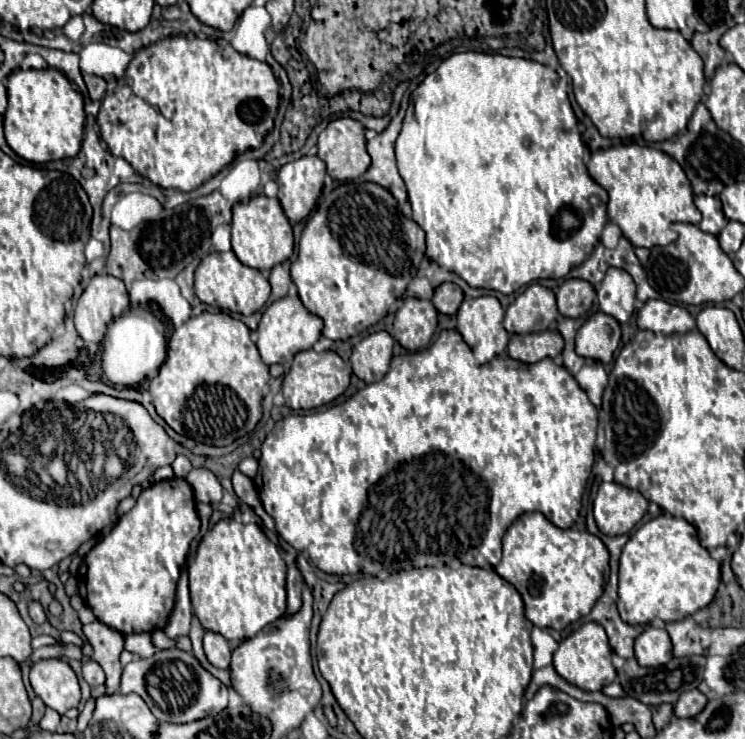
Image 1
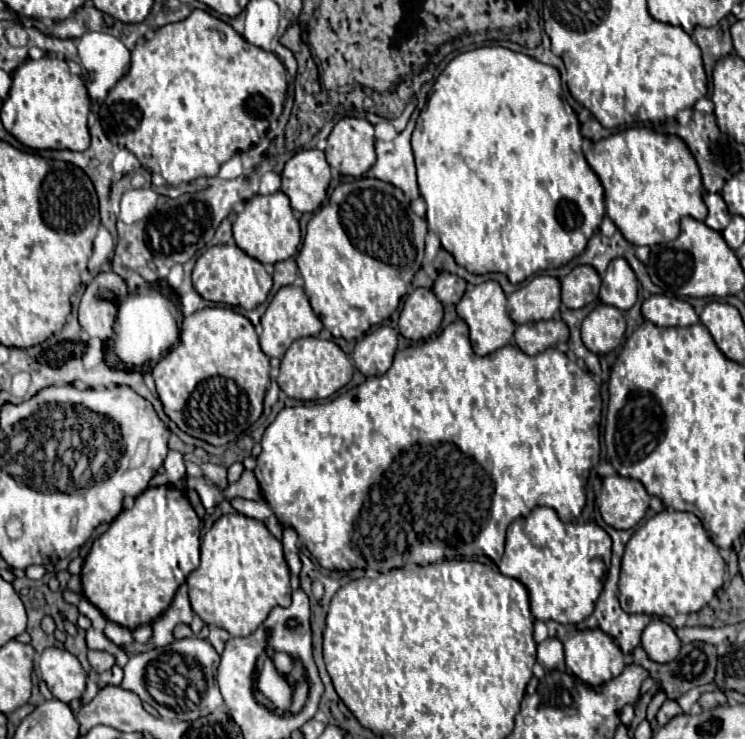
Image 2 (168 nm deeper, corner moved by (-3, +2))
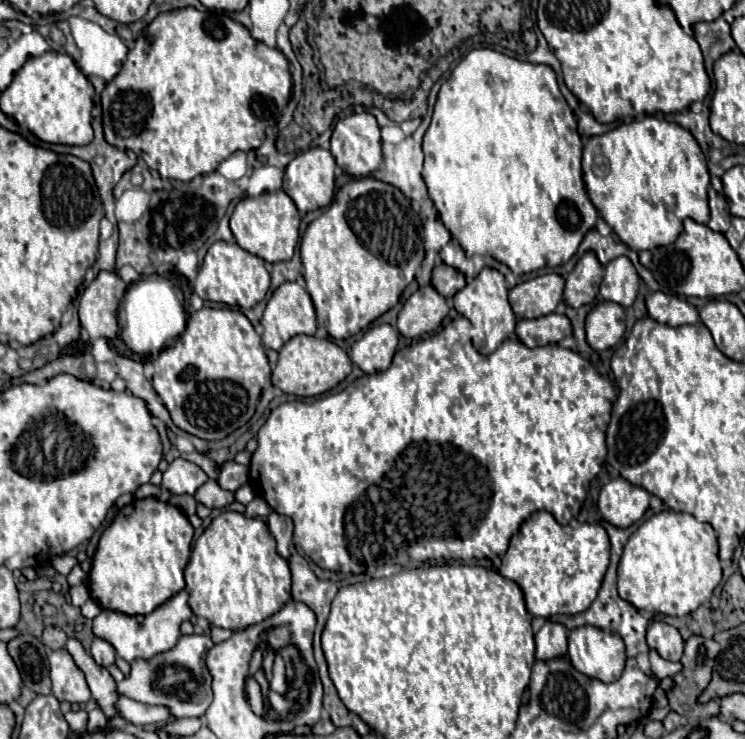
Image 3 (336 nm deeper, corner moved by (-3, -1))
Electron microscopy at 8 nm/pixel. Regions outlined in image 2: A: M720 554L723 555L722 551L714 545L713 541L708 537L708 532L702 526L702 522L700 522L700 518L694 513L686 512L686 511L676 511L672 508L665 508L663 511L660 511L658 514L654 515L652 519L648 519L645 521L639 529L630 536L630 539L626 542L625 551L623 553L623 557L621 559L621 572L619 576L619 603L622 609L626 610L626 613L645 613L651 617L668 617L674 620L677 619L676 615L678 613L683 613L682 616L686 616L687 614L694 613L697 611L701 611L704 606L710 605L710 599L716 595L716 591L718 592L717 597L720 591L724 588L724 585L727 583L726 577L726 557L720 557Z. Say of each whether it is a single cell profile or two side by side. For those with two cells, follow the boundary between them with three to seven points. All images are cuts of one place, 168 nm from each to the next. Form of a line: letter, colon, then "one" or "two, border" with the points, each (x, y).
A: one

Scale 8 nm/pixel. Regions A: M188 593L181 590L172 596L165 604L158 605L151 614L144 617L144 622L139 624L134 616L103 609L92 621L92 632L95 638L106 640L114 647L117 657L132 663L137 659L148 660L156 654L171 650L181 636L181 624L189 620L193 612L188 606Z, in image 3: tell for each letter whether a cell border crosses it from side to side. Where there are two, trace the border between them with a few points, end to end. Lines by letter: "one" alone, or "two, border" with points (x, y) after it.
A: one

